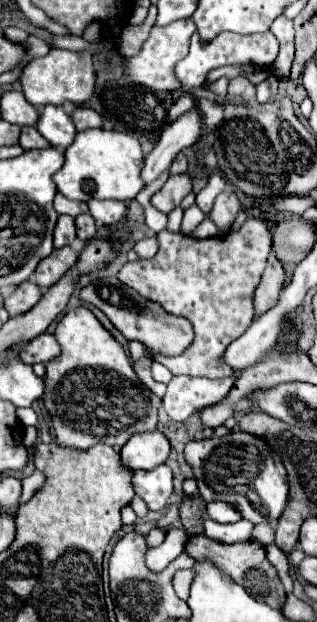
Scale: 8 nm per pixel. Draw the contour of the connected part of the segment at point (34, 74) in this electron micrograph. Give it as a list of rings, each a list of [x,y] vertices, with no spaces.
[[[51,48],[49,54],[31,60],[21,72],[21,84],[23,84],[25,98],[33,106],[47,106],[47,104],[61,106],[67,100],[73,104],[87,102],[91,94],[95,93],[96,72],[91,56],[94,53],[92,50],[74,52]]]

